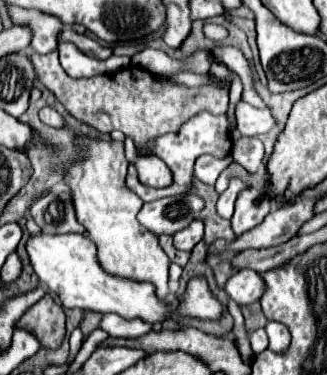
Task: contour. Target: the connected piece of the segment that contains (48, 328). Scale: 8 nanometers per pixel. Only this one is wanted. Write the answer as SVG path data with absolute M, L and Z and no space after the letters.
M46 293L40 299L40 347L56 351L66 337L64 309Z

